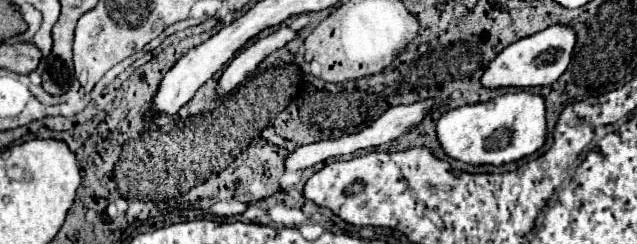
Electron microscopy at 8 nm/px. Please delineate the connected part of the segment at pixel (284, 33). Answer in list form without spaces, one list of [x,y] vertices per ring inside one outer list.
[[[282,26],[276,32],[258,38],[248,48],[240,50],[222,70],[222,76],[218,78],[216,88],[214,88],[216,94],[224,96],[232,92],[236,86],[240,86],[244,80],[248,80],[258,70],[260,62],[264,62],[278,48],[284,48],[296,36],[298,36],[298,30],[294,30],[292,26]]]

